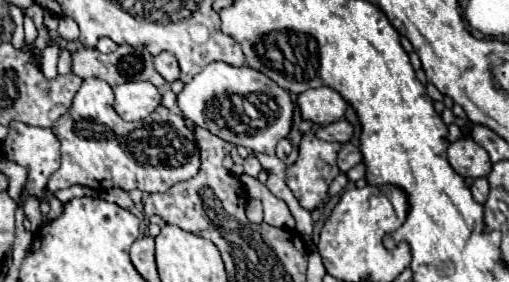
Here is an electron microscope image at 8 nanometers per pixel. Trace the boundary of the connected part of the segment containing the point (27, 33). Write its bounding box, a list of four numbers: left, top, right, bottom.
[24,16,38,50]

